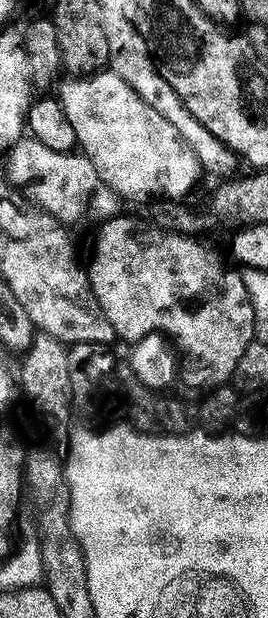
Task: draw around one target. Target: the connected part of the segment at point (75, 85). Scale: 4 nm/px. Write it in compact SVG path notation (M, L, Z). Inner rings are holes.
M97 69L92 74L79 77L68 77L60 87L58 98L66 113L66 121L76 134L79 150L94 165L99 182L104 183L112 191L125 195L128 199L144 199L147 195L163 197L172 201L183 198L196 181L202 176L202 168L198 157L180 137L178 129L158 113L158 109L150 109L134 89L122 77L118 77L110 69Z

